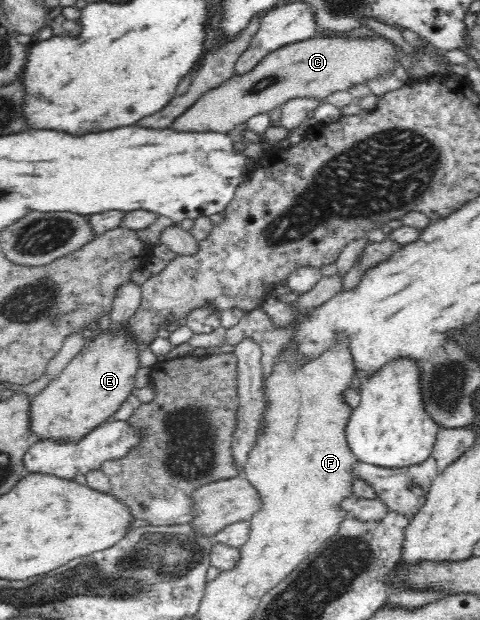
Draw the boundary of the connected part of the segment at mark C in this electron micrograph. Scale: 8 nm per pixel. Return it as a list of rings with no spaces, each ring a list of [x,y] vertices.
[[[316,35],[313,38],[303,39],[280,47],[280,49],[269,53],[255,69],[242,76],[234,75],[219,87],[204,93],[195,105],[192,105],[177,118],[172,129],[185,132],[213,131],[227,134],[236,131],[238,125],[246,123],[253,115],[270,112],[275,107],[282,106],[290,99],[295,99],[295,97],[325,99],[328,95],[338,91],[350,91],[354,85],[368,85],[370,81],[380,77],[393,76],[398,62],[401,62],[399,47],[380,35],[375,38],[320,37]]]

